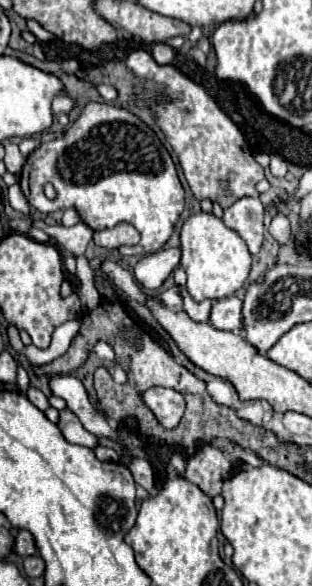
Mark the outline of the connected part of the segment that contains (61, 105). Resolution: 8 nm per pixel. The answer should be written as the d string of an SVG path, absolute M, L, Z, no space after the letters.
M56 97L56 101L52 103L52 109L54 109L56 115L58 113L66 113L68 115L74 107L76 107L76 101L70 99L70 97Z

